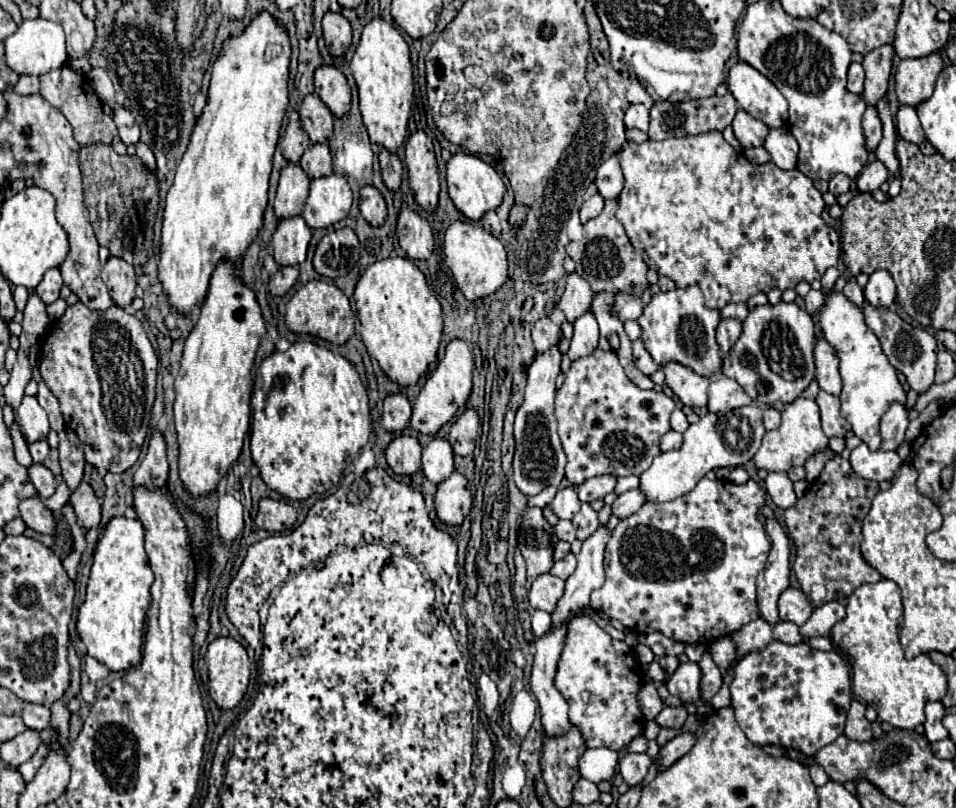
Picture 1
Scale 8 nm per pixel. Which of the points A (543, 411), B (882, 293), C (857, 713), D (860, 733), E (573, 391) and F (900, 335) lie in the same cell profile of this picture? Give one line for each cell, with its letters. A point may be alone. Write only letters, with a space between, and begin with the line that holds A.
A
B
C D
E
F

